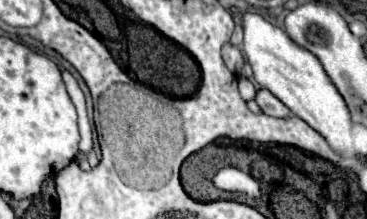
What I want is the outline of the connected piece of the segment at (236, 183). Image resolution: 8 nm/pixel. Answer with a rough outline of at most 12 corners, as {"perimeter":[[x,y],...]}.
{"perimeter":[[236,168],[214,176],[220,190],[260,196],[258,182]]}

